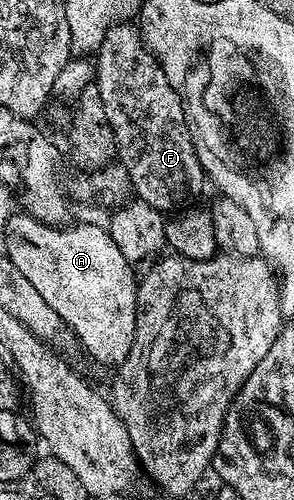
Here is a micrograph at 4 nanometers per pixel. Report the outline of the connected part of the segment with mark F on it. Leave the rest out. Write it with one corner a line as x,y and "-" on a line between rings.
126,22
111,27
109,33
105,33
105,41
101,41
95,61
93,83
101,93
105,113
109,116
109,125
113,125
113,137
119,146
117,159
125,165
129,173
134,194
142,202
164,213
174,212
180,205
194,200
191,198
202,189
203,181
205,182
205,172
195,152
187,112
184,111
181,97
175,92
169,77
165,77
159,60
144,43
138,26

